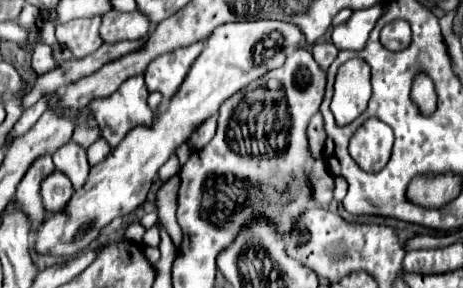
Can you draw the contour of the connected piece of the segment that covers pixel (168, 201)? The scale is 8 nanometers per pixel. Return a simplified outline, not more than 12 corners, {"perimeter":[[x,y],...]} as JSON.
{"perimeter":[[179,176],[165,182],[157,194],[159,220],[175,248],[183,232],[175,220]]}

